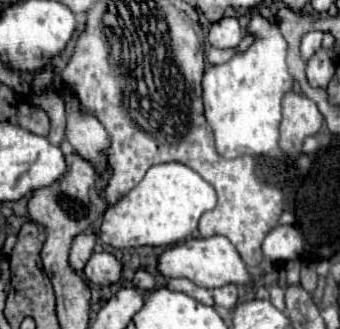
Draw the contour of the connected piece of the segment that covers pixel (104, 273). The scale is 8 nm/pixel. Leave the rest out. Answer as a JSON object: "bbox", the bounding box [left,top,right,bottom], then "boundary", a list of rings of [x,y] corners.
{"bbox":[84,252,122,286],"boundary":[[[94,252],[84,268],[84,276],[100,286],[110,286],[120,280],[122,264],[116,260],[114,254],[108,252]]]}

